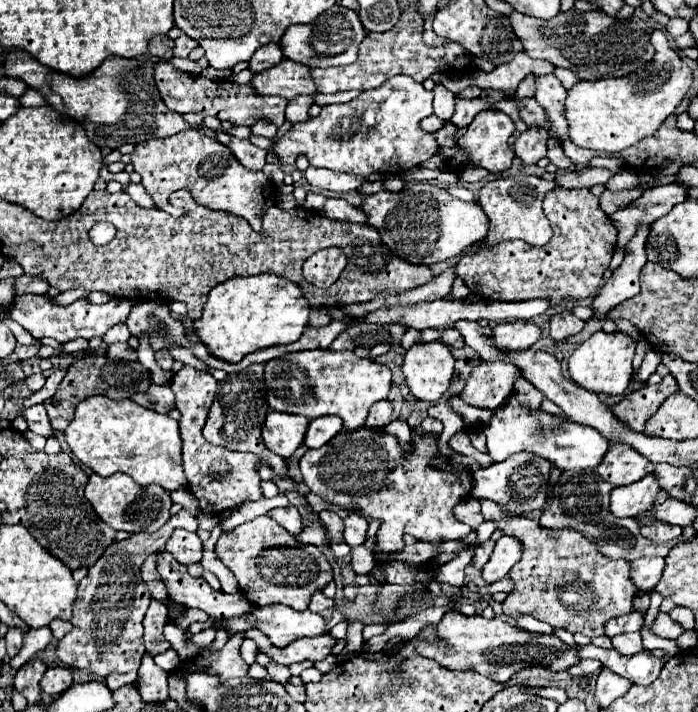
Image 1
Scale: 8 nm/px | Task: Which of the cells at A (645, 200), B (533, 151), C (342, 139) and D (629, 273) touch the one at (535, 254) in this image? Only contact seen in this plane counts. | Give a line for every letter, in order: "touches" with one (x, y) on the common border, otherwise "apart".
A: touches (615, 230)
B: apart
C: apart
D: touches (600, 288)

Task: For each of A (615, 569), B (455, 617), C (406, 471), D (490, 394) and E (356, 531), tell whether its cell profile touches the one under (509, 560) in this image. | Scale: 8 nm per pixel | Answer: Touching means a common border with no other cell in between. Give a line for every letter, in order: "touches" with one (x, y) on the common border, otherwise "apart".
A: touches (522, 550)
B: apart
C: apart
D: apart
E: apart

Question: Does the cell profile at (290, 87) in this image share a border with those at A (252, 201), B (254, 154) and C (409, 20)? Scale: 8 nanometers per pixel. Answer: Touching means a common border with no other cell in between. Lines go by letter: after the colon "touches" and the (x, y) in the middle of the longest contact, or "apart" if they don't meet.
A: apart
B: apart
C: touches (312, 80)

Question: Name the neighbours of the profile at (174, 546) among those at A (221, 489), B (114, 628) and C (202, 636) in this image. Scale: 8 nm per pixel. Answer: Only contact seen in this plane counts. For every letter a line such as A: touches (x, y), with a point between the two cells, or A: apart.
A: apart
B: touches (174, 530)
C: apart

